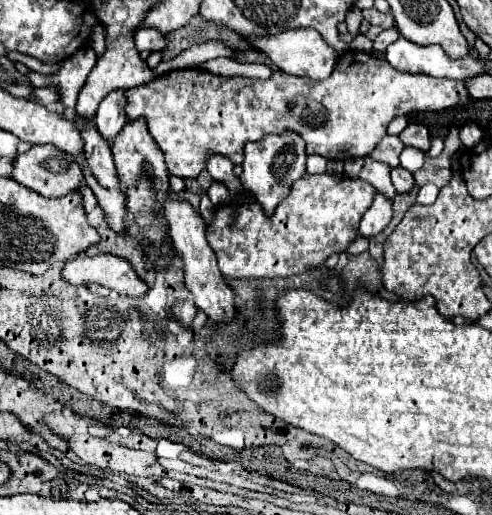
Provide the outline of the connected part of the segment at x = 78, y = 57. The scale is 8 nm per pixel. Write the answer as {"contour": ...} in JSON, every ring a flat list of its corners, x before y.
{"contour":[[84,44,82,48,76,50,76,54,72,54,70,58,64,60,64,66,60,68,60,72,52,74,52,76,42,76,38,72,28,72,28,74,30,74,30,80,34,82,34,86,38,86,38,88,42,88,46,84,56,84,62,92,62,104,66,106,64,118,78,124,78,118,74,118,74,102,78,98,78,90,82,88,82,82,86,82,96,60,98,60,98,56,92,50,92,46]]}

